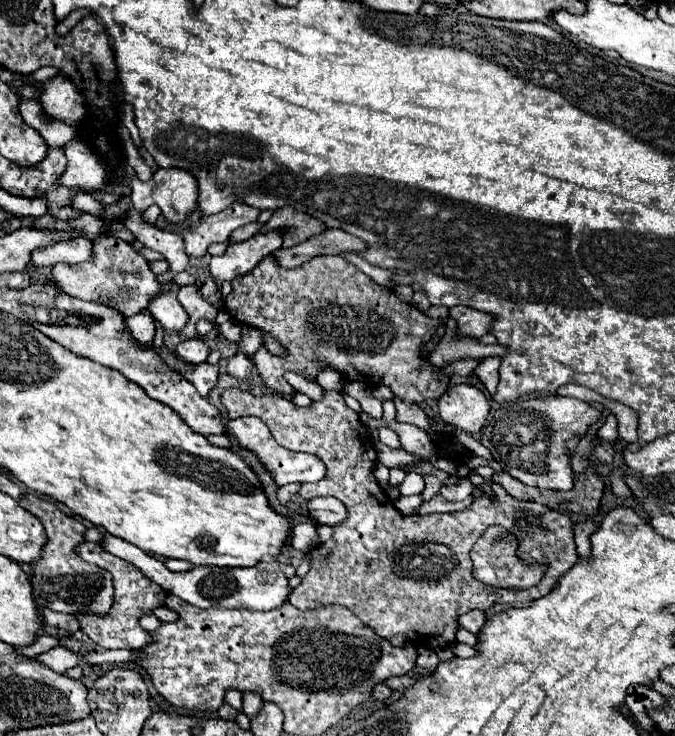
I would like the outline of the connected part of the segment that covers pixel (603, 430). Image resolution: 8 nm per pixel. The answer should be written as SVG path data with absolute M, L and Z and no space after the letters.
M610 414L606 418L604 425L599 429L597 433L599 440L616 440L618 438L617 426L618 423L615 416Z

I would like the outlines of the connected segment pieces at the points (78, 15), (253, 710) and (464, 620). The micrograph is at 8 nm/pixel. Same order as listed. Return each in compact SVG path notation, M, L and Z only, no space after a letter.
M79 9L72 11L64 20L56 26L56 33L60 36L67 34L84 17L95 17L88 9Z
M254 692L242 694L242 712L246 716L250 716L250 718L256 716L260 712L260 708L262 708L262 698L258 694L254 694Z
M470 610L470 612L466 612L466 614L462 614L462 616L456 618L458 626L460 628L466 628L472 634L476 634L476 630L482 628L484 620L486 620L486 614L482 610Z

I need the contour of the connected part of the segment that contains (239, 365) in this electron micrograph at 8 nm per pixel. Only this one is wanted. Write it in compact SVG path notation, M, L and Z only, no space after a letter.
M234 354L228 358L228 374L236 376L236 378L248 378L252 372L254 364L250 362L248 356L244 354Z

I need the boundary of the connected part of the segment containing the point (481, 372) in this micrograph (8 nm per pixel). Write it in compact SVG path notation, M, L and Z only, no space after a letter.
M490 356L490 358L484 358L482 364L474 370L474 374L484 382L484 386L488 388L490 394L494 394L496 388L498 388L498 380L500 380L498 368L500 368L500 362L502 362L500 356Z

